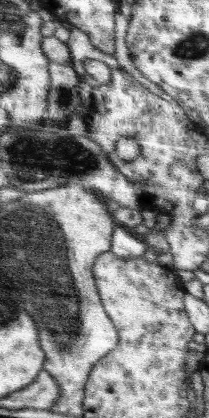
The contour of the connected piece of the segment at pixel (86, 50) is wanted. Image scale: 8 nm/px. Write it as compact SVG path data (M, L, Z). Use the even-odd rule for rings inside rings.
M72 26L72 28L75 30L75 34L71 34L71 38L69 38L69 44L71 44L71 46L68 47L69 52L71 52L70 55L72 56L70 60L75 73L77 73L77 76L79 76L81 80L83 80L86 72L83 66L83 61L85 61L85 59L103 61L111 69L120 68L118 61L113 55L101 52L101 50L95 48L90 41L89 44L85 44L85 40L83 40L81 34L79 34L82 30L75 28L75 26Z

